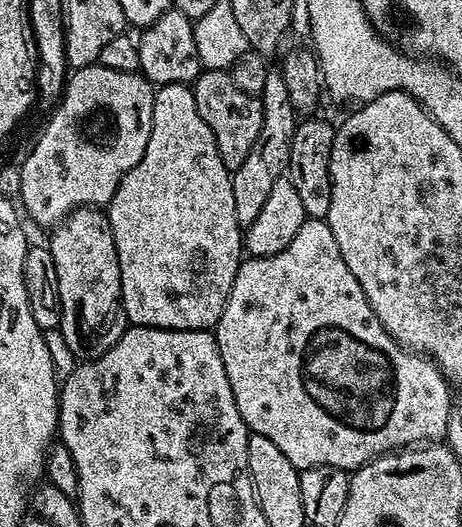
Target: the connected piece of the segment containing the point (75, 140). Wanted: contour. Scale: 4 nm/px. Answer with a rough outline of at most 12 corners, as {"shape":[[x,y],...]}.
{"shape":[[75,69],[18,200],[51,229],[146,154],[156,88]]}

